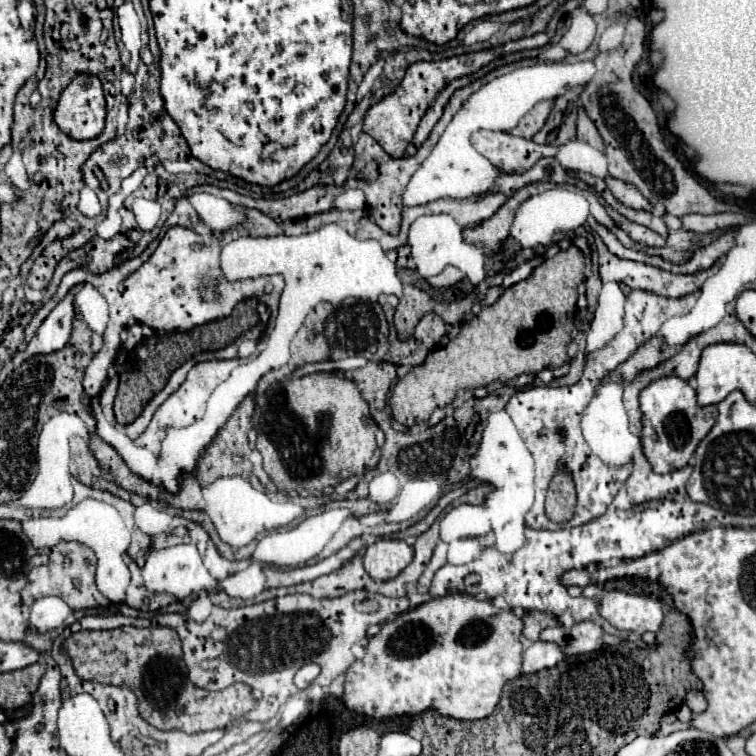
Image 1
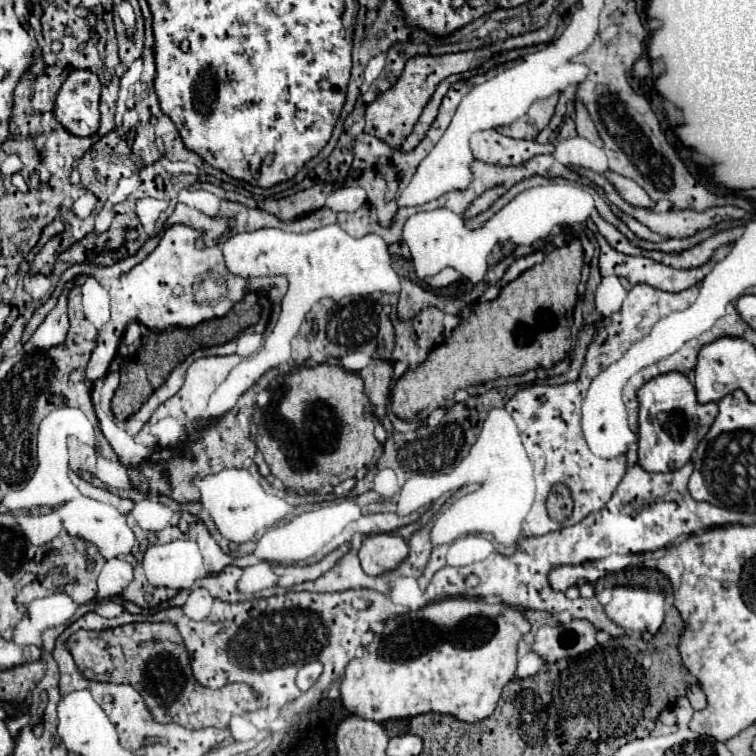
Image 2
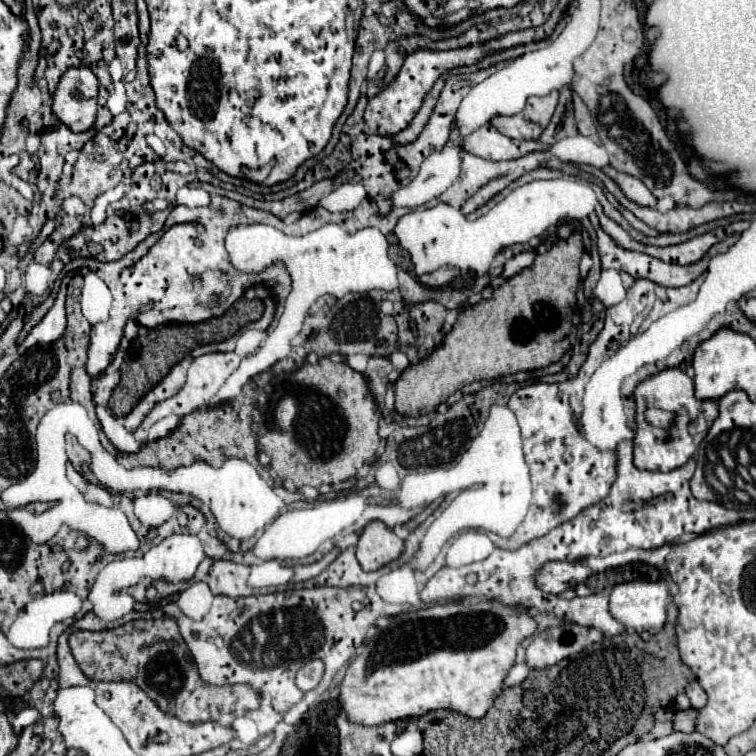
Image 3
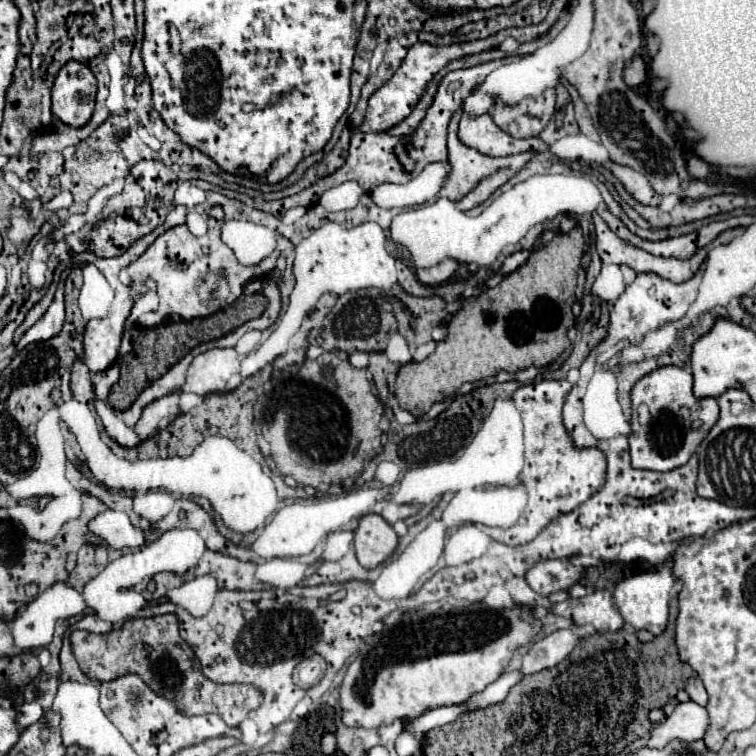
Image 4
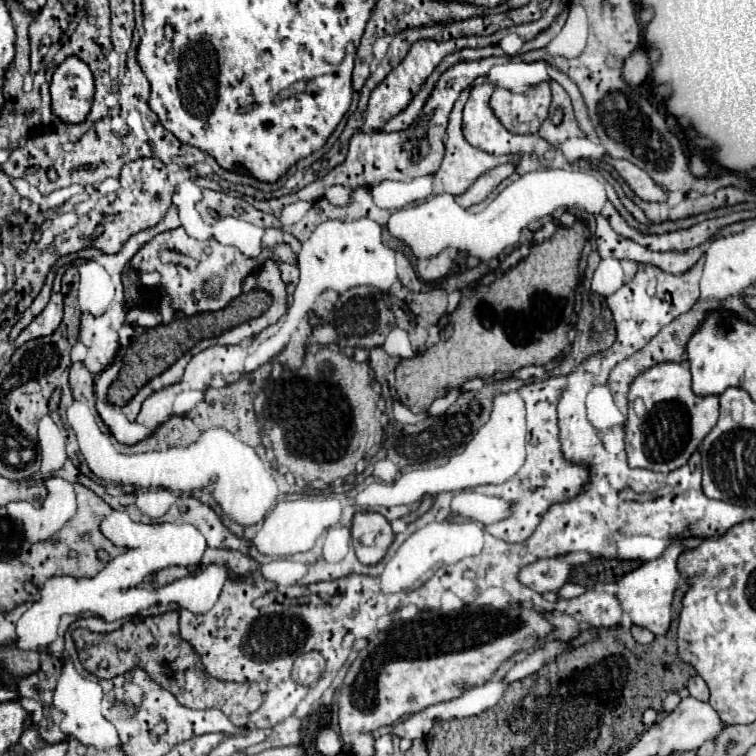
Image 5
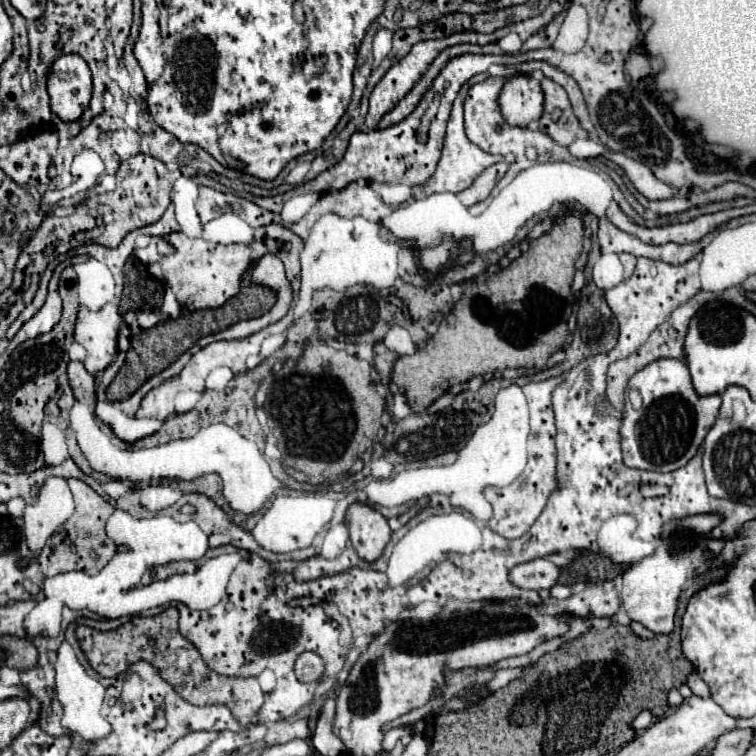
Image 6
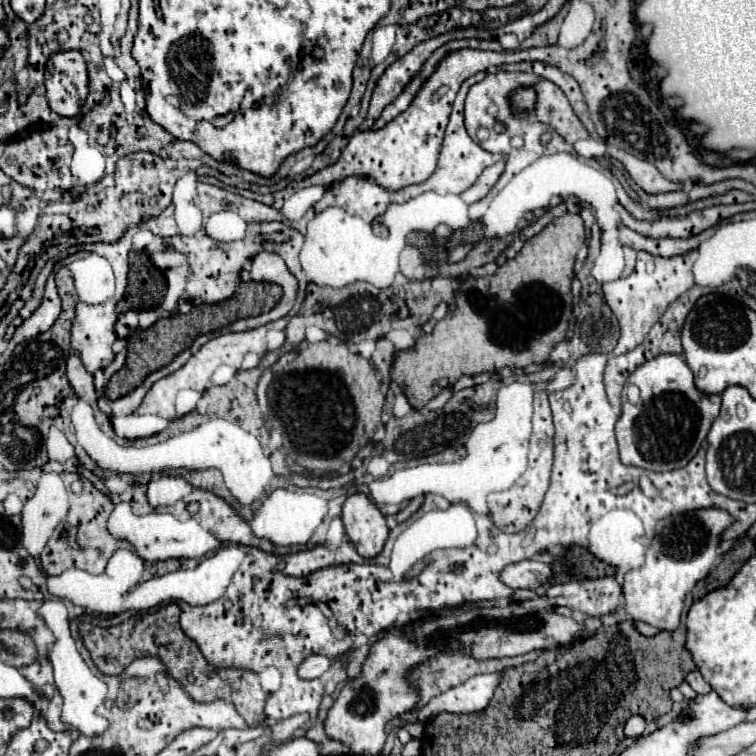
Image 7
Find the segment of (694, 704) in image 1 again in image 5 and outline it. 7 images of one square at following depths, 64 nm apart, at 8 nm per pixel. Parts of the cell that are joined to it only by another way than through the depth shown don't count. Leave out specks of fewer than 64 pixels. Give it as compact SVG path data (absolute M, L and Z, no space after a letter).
M694 676L694 678L690 678L688 680L688 692L696 698L696 700L702 700L702 702L708 702L708 696L710 696L710 692L708 692L708 686L706 686L706 682L700 678L700 676Z

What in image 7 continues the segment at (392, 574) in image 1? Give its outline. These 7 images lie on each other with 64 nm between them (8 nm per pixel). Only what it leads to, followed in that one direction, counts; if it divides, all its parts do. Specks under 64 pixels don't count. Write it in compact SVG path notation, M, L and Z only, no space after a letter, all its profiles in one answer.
M354 494L344 502L342 522L360 556L374 558L382 552L390 530L386 526L386 518L366 494Z

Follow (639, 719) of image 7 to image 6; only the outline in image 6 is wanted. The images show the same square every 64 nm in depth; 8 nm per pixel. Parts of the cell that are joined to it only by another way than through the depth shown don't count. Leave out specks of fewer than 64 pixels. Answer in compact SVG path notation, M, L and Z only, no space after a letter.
M644 710L644 712L640 712L638 716L636 716L636 720L634 720L634 730L636 732L642 732L642 730L646 730L650 724L654 722L654 718L652 718L652 714L648 712L648 710Z

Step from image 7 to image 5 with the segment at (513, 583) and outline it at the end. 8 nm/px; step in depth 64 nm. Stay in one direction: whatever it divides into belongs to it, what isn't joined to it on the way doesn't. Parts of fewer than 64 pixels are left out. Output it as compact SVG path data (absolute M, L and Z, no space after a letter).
M558 558L548 560L536 560L534 564L520 570L520 582L540 594L544 592L556 592L570 580L572 566L566 562L560 562Z

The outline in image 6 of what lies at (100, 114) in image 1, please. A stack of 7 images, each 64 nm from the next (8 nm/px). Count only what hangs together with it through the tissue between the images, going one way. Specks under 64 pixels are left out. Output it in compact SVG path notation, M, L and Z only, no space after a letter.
M60 56L48 74L52 112L64 122L74 122L88 108L92 98L92 74L82 56Z

